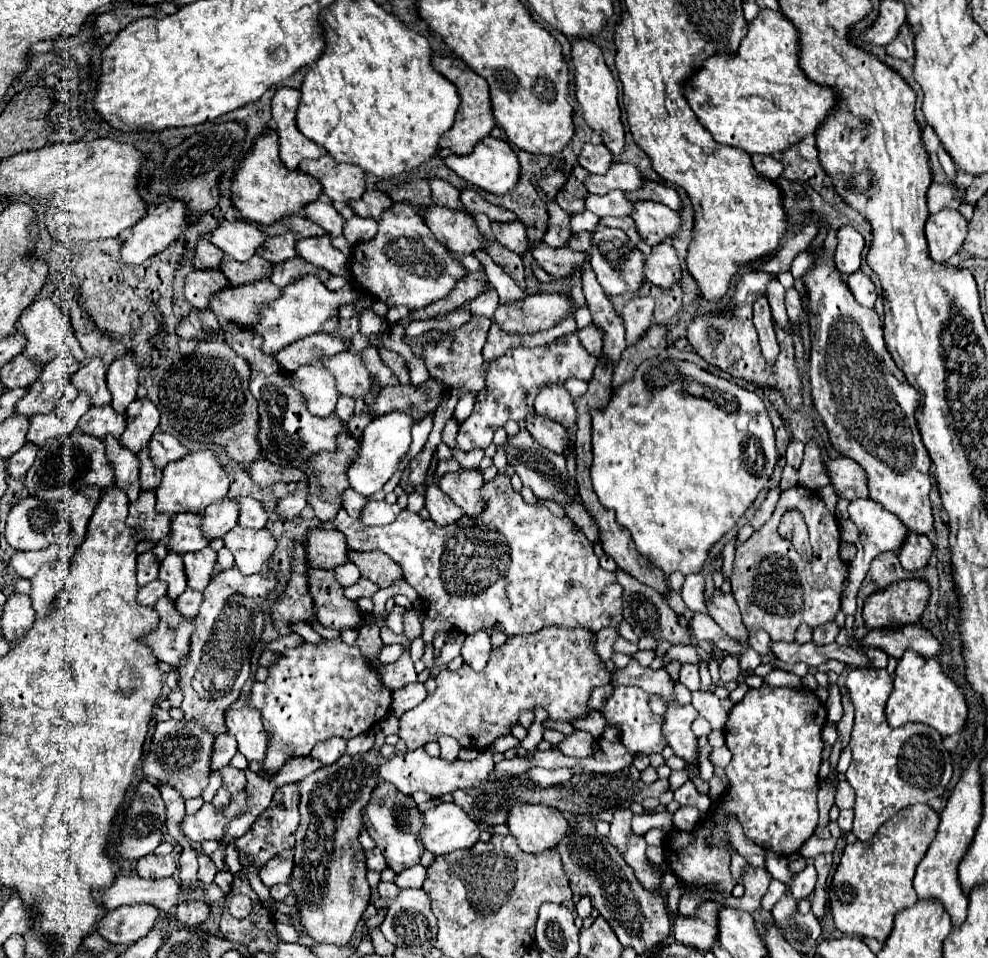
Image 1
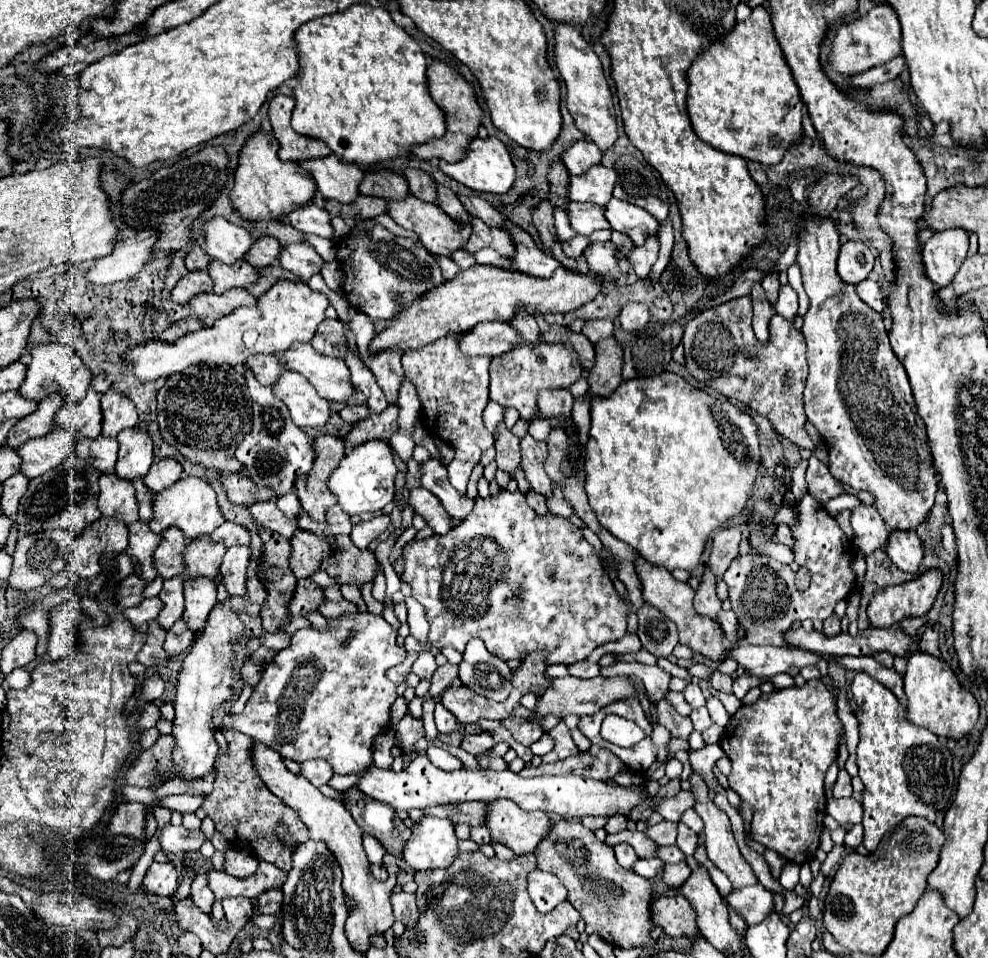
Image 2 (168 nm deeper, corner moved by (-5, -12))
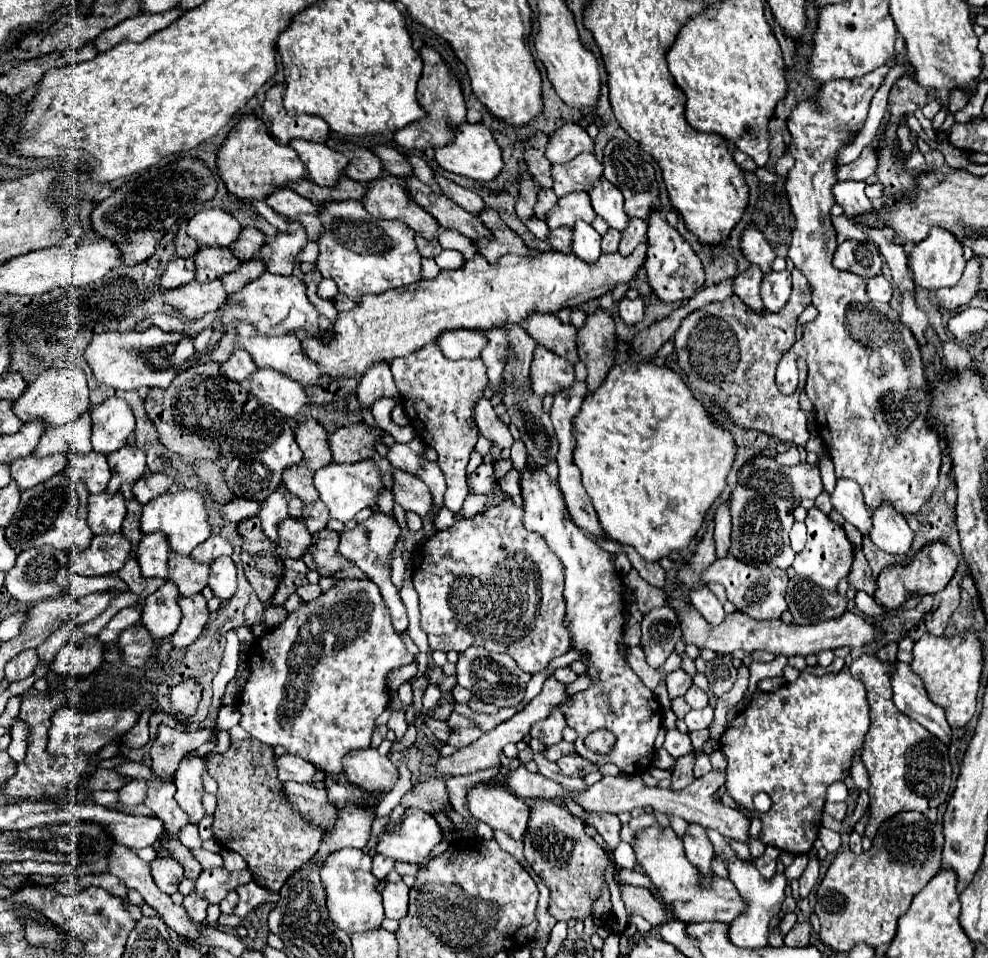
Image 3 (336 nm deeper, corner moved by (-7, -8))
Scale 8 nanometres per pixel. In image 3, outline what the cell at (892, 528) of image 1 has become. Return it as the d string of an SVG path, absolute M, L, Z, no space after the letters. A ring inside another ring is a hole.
M840 478L836 484L834 494L830 496L834 508L846 518L846 522L854 524L864 536L872 528L872 510L864 502L864 494L858 482Z

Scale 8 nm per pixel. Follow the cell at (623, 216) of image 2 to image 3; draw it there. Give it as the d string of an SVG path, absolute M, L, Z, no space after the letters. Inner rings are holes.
M602 178L600 184L590 192L590 200L592 200L596 214L602 216L610 224L610 228L616 228L620 232L628 228L630 218L628 214L624 214L622 194L606 178Z

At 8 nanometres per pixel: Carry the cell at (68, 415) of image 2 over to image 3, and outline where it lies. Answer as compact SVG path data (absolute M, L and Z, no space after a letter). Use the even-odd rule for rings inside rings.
M86 410L86 414L82 414L76 422L46 428L32 454L34 456L48 456L60 452L86 454L92 450L90 436L92 436L92 418L90 418L90 410Z

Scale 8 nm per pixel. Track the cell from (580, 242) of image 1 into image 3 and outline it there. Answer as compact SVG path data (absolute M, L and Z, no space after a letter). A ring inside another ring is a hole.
M566 226L552 230L548 244L558 252L572 252L572 230Z

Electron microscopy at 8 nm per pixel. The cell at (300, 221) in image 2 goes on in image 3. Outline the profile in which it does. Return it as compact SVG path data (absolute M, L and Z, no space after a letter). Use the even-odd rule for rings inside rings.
M280 188L274 194L270 194L266 198L268 206L274 208L274 212L282 214L282 216L300 216L300 214L312 214L312 216L320 216L320 206L314 202L308 202L306 198L302 198L300 194Z

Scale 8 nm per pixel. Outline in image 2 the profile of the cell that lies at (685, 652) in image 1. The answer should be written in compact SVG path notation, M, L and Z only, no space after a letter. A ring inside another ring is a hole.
M616 662L612 666L600 668L600 676L608 678L608 676L626 676L626 674L636 674L644 686L646 686L646 696L652 704L656 704L662 694L668 690L668 682L670 682L670 674L664 672L660 666L644 666L638 662L626 664L626 662Z

